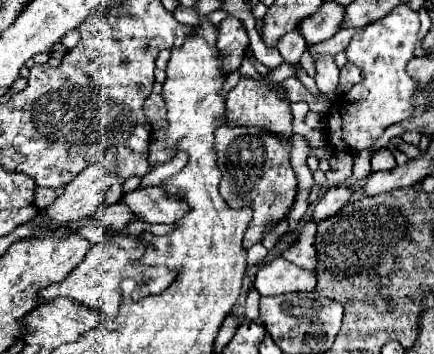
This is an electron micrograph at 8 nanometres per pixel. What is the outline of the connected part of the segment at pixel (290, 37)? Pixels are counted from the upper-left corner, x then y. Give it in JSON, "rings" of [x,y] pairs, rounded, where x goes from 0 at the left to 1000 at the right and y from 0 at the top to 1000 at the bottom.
{"rings":[[[682,76],[682,82],[673,82],[673,93],[650,99],[650,110],[641,110],[636,133],[641,133],[645,155],[654,161],[654,172],[682,184],[682,172],[691,172],[691,155],[705,133],[705,116],[700,116],[700,105],[691,105],[687,76]]]}

